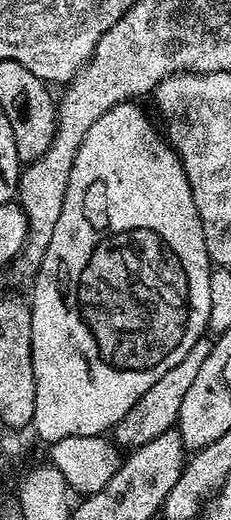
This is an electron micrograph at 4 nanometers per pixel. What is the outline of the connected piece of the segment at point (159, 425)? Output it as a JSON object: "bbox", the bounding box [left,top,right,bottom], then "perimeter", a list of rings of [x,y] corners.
{"bbox":[110,337,212,448],"perimeter":[[[200,337],[190,348],[190,352],[186,352],[186,356],[182,356],[182,360],[174,364],[174,368],[170,368],[170,372],[165,372],[156,383],[150,384],[150,388],[142,392],[134,408],[130,408],[130,412],[126,412],[126,416],[122,416],[122,420],[118,420],[118,424],[112,427],[110,434],[116,445],[121,448],[135,448],[162,436],[162,432],[173,429],[180,420],[182,400],[186,400],[186,392],[190,392],[202,364],[206,364],[206,356],[210,356],[211,351],[212,342],[207,337]]]}

